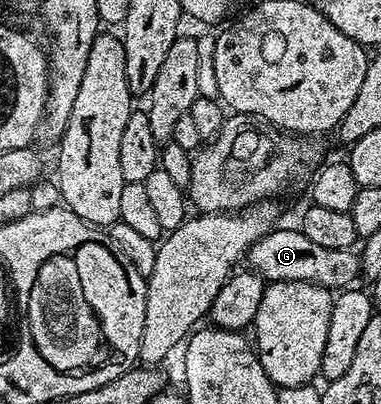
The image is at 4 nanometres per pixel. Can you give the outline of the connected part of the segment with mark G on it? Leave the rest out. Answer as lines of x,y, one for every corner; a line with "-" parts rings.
274,227
268,233
264,233
249,248
247,265
252,272
261,274
269,283
302,281
330,291
344,291
356,282
353,280
361,277
361,259
353,249
323,247
320,243
307,239
307,235
303,235
297,227

